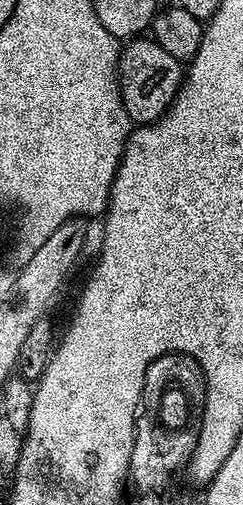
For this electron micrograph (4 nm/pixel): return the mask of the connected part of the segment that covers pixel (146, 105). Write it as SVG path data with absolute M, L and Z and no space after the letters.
M133 39L129 45L120 50L117 59L117 78L121 81L121 98L123 107L127 107L127 115L134 126L150 125L152 121L159 120L163 114L173 106L173 101L177 98L177 92L181 90L183 80L182 62L175 59L175 55L167 55L163 47L159 47L152 39Z

